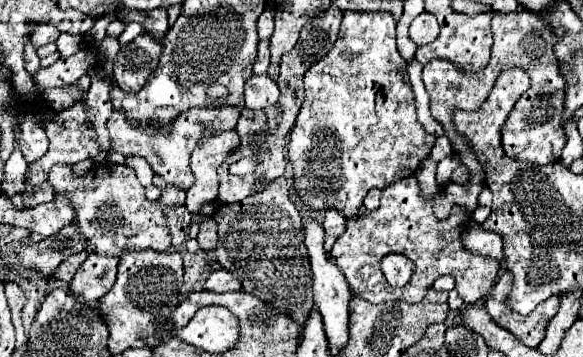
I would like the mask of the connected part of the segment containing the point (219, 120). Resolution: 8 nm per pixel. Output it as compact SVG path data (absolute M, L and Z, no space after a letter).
M225 105L225 107L197 107L197 109L189 109L185 113L181 113L177 119L171 121L171 125L167 129L149 129L143 131L139 125L131 123L123 111L113 109L111 117L107 121L107 129L111 133L111 149L121 153L121 155L139 155L143 159L147 159L147 163L153 167L153 171L161 177L165 177L165 181L171 181L173 185L181 187L181 189L189 189L191 181L193 181L193 173L191 173L190 158L191 152L197 143L205 136L205 131L213 131L213 133L221 133L221 131L235 130L239 113L243 109L241 105Z

